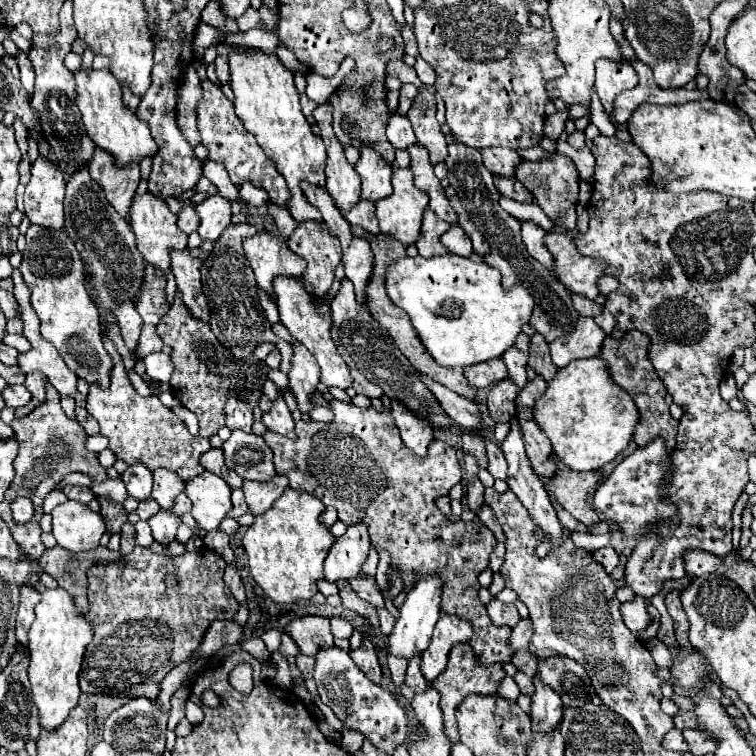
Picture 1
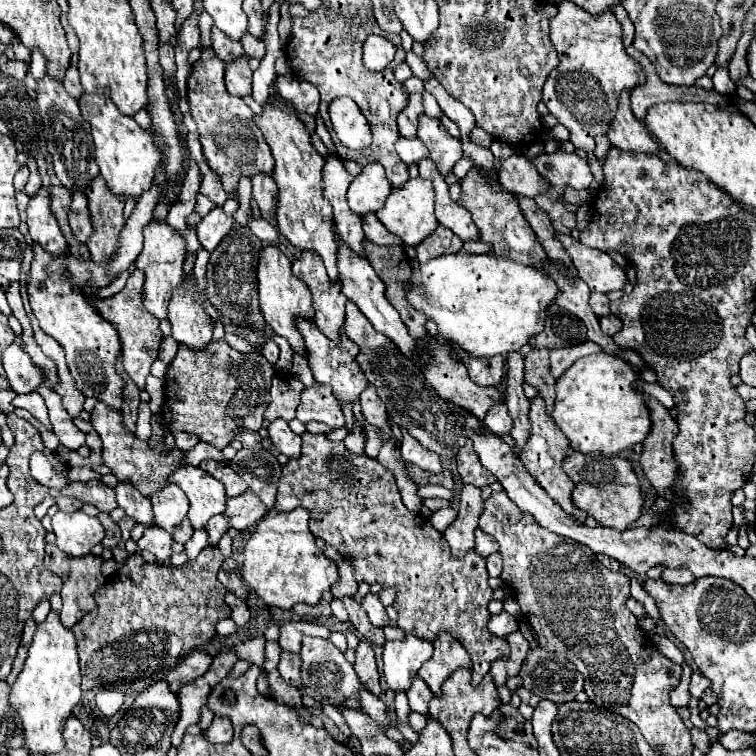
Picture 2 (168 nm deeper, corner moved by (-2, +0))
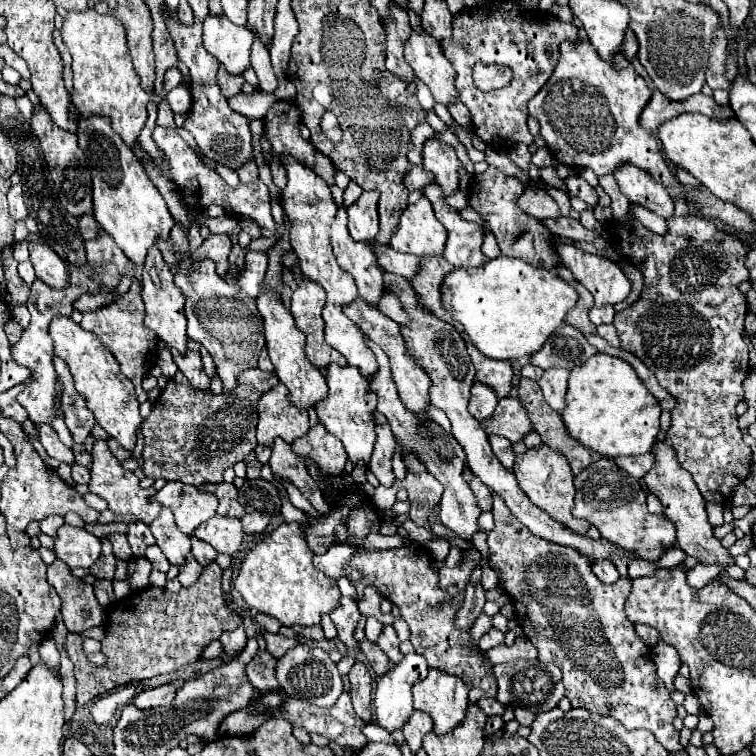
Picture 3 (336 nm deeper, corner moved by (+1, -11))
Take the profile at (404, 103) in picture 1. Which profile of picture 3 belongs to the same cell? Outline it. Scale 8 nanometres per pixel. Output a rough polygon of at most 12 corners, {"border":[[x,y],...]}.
{"border":[[425,120],[409,136],[411,164],[421,166],[423,142],[435,136]]}

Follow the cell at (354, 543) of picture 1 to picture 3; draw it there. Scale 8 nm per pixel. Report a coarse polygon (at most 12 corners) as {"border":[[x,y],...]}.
{"border":[[341,596],[339,606],[329,612],[347,648],[357,648],[353,640],[359,618],[357,602]]}

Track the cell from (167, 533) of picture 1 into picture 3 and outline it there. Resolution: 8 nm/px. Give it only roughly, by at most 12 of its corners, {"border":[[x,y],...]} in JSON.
{"border":[[157,544],[145,550],[153,568],[167,572],[169,560]]}

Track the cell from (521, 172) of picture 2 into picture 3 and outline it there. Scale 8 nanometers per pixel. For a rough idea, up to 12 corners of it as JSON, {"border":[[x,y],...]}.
{"border":[[529,186],[519,198],[529,216],[557,218],[557,202],[541,188]]}

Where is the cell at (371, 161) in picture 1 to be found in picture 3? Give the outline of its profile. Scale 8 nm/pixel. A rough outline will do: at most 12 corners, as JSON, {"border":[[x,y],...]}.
{"border":[[365,190],[347,208],[353,240],[373,240],[379,230],[377,190]]}

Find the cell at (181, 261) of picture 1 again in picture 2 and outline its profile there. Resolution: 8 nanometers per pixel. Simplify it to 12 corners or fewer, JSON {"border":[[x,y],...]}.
{"border":[[196,281],[170,305],[172,337],[202,351],[212,341],[210,315],[194,303]]}

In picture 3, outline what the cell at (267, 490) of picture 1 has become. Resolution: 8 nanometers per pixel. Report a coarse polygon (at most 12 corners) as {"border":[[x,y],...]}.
{"border":[[217,514],[193,536],[233,554],[245,538],[241,518]]}

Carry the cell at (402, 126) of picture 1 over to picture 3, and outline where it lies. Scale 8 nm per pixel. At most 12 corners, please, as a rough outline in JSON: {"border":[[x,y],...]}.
{"border":[[409,166],[405,186],[409,190],[427,186],[433,180],[431,172]]}

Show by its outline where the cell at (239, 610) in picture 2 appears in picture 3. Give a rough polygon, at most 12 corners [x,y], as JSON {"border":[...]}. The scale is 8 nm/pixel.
{"border":[[245,628],[223,632],[225,654],[237,654],[247,642]]}

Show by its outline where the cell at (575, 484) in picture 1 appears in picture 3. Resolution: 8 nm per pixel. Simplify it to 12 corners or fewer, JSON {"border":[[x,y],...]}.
{"border":[[609,458],[575,476],[573,516],[657,560],[675,526]]}

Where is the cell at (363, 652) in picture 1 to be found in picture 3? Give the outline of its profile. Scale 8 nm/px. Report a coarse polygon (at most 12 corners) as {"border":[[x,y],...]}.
{"border":[[355,662],[351,700],[357,716],[371,722],[371,674],[365,662]]}

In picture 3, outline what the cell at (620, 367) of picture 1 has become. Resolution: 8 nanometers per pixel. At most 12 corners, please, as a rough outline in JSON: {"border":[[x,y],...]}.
{"border":[[657,442],[645,484],[701,564],[733,564],[673,448]]}

